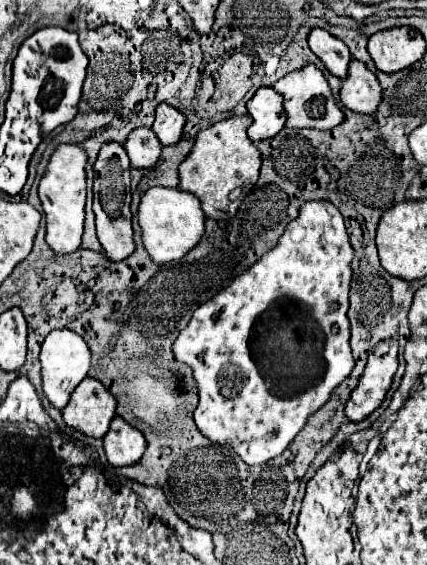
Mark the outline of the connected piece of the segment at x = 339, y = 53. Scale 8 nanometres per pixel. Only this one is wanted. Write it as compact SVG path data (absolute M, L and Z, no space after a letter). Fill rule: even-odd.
M313 29L309 33L309 47L325 63L325 67L331 75L335 75L339 79L347 77L347 69L349 69L349 63L353 57L341 39L333 37L331 33L327 33L323 29Z

